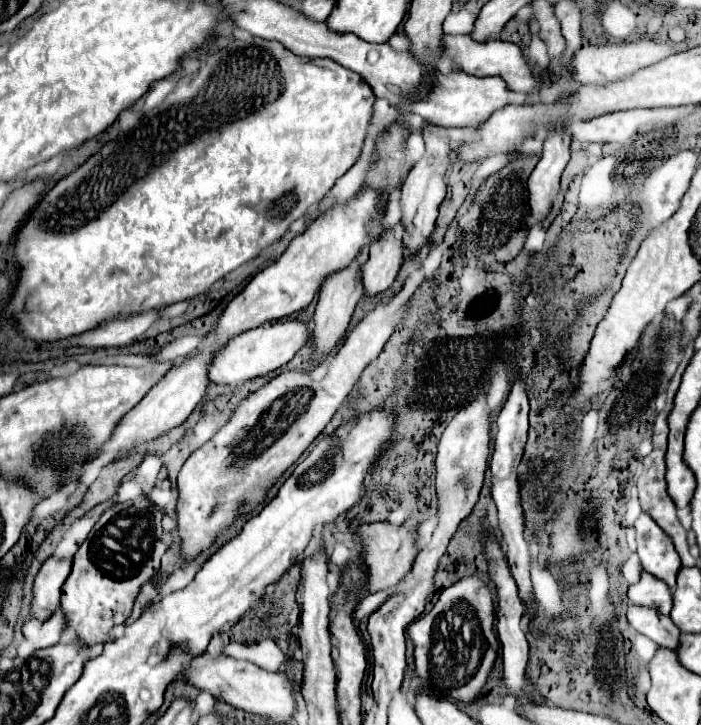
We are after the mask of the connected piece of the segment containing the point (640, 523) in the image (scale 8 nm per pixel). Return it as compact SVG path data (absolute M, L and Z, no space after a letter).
M641 514L635 522L637 528L637 554L641 558L641 564L647 572L667 582L671 590L675 590L675 580L681 570L679 554L675 552L671 536L649 516Z

